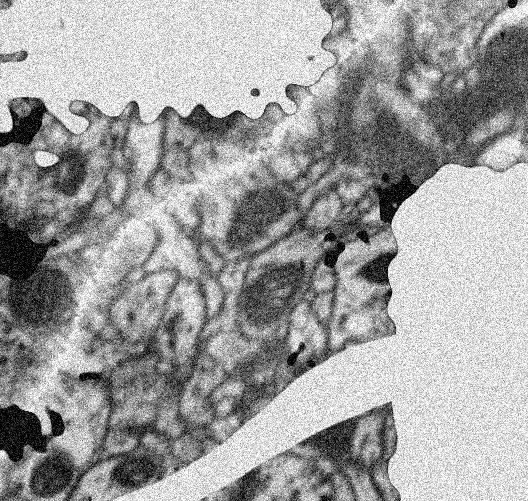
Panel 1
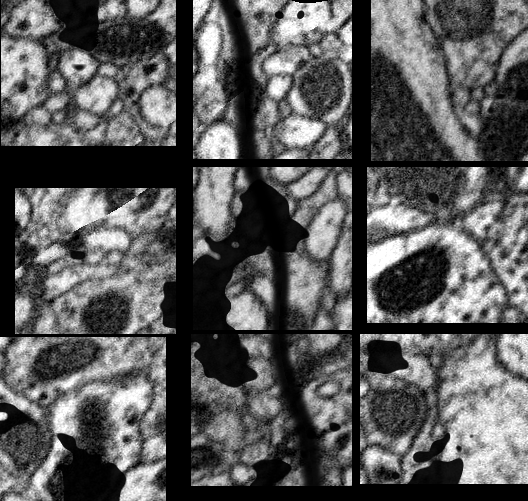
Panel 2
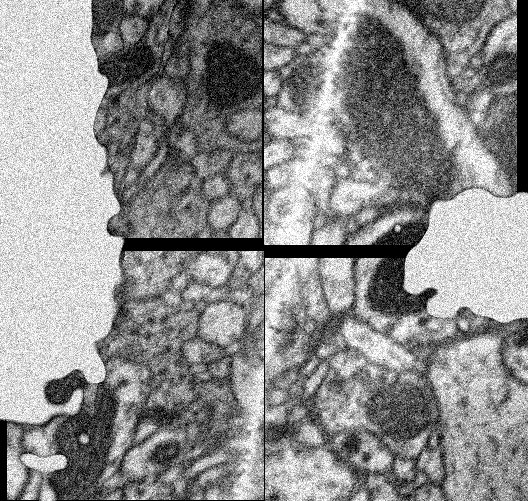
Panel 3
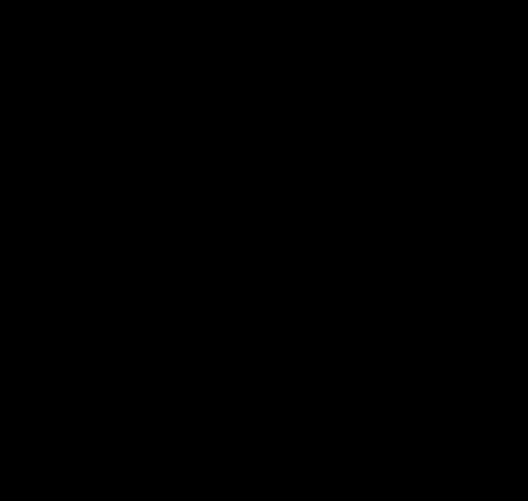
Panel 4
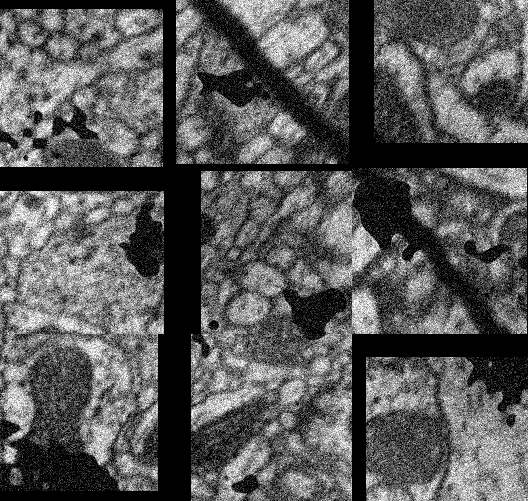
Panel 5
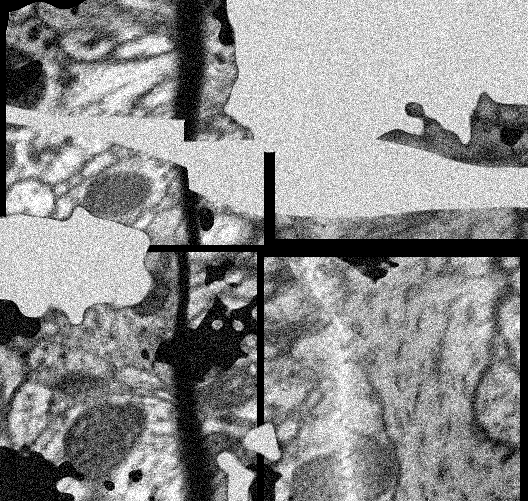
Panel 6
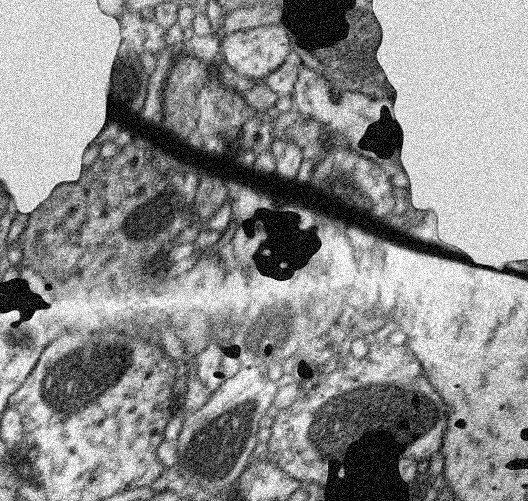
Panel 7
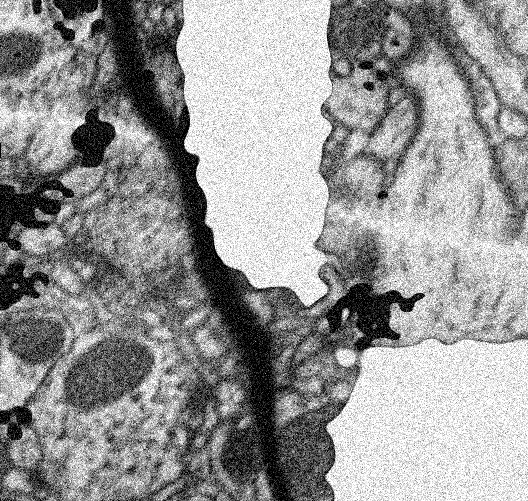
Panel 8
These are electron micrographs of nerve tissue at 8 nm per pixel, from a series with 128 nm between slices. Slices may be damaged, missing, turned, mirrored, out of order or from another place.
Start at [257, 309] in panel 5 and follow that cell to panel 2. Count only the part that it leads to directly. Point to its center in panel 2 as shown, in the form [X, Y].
[244, 318]

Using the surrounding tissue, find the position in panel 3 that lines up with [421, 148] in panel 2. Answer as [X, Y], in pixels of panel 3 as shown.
[409, 123]

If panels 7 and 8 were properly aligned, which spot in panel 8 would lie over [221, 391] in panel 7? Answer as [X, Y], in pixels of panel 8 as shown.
[242, 395]

